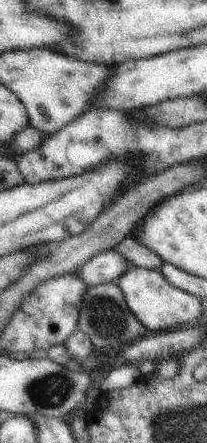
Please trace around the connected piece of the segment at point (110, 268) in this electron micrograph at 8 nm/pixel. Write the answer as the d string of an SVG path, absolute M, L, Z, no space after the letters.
M116 248L102 252L77 269L77 274L87 282L89 287L117 282L133 267Z

